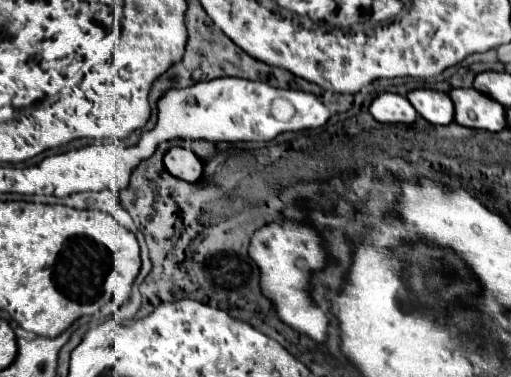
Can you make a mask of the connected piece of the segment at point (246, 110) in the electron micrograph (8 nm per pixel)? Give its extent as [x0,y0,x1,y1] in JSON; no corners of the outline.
[128,78,330,180]

